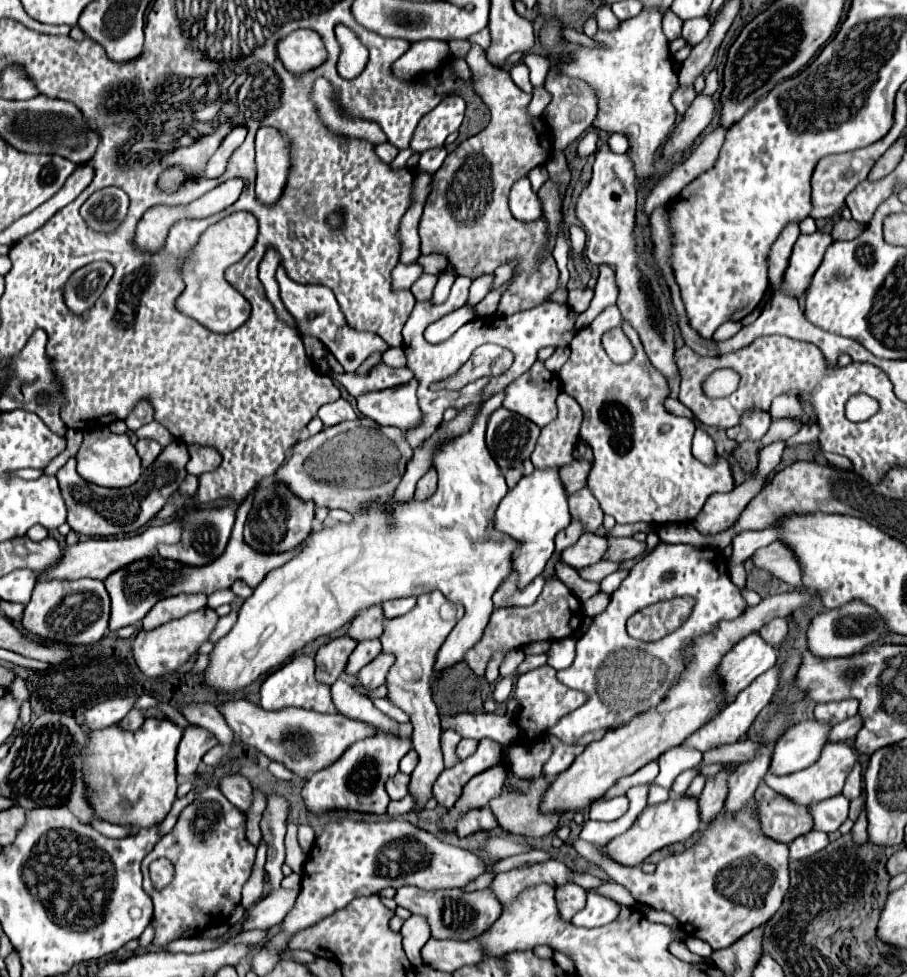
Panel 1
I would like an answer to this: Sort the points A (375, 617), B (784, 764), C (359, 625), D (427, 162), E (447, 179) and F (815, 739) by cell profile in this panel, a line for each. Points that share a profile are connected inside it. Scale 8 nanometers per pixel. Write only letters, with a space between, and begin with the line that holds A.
A C
B F
D
E

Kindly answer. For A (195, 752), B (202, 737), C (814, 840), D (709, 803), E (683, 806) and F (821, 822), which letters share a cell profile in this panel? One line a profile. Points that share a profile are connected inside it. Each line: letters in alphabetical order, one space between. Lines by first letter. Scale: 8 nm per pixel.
A B
C
D
E
F

